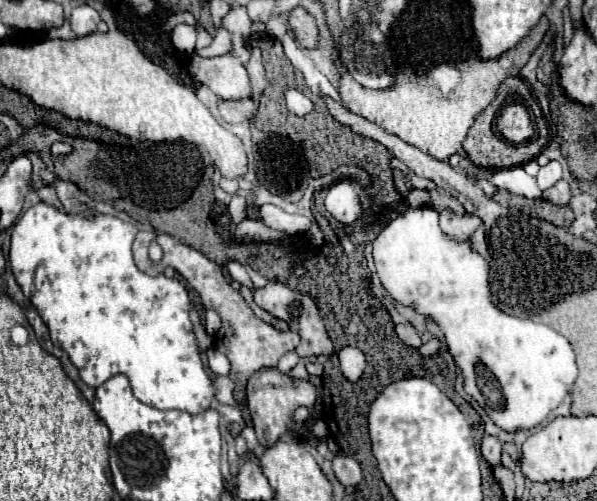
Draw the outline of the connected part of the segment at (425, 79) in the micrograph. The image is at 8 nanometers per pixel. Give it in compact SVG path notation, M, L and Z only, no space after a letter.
M543 16L515 48L501 54L497 60L483 62L477 60L477 52L473 52L461 54L461 60L437 64L437 68L429 68L429 72L421 72L421 76L405 76L405 72L397 72L397 88L391 88L389 92L365 90L347 72L343 72L339 80L341 104L349 112L363 116L437 160L449 160L453 154L465 156L461 142L475 116L493 102L499 84L507 76L517 76L521 72L533 50L541 44L547 28L549 20Z

